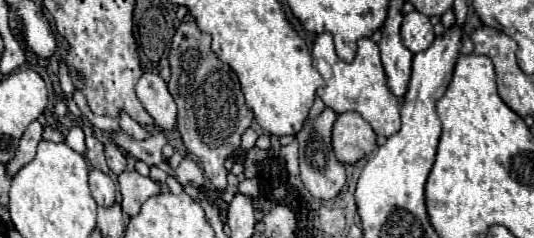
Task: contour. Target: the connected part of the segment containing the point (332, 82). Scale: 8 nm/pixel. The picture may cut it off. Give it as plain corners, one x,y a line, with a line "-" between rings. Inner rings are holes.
321,33
317,35
313,43
313,65
321,73
325,87
317,91
317,95
323,99
323,103
333,109
335,113
345,113
345,111
357,111
377,135
391,137
393,133
399,131
399,101
391,95
385,79
385,71
379,59
379,47
371,39
359,39
359,49
357,55
351,63
345,63
343,59
337,57
335,47
333,47
333,35
331,33

